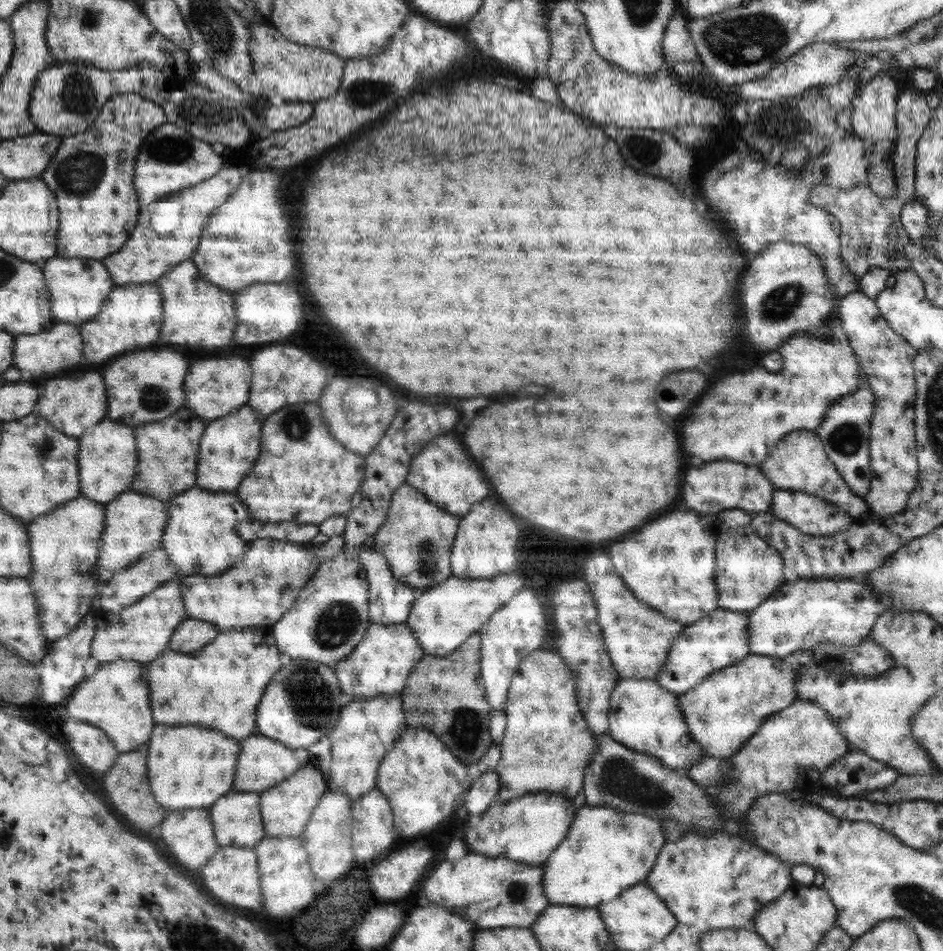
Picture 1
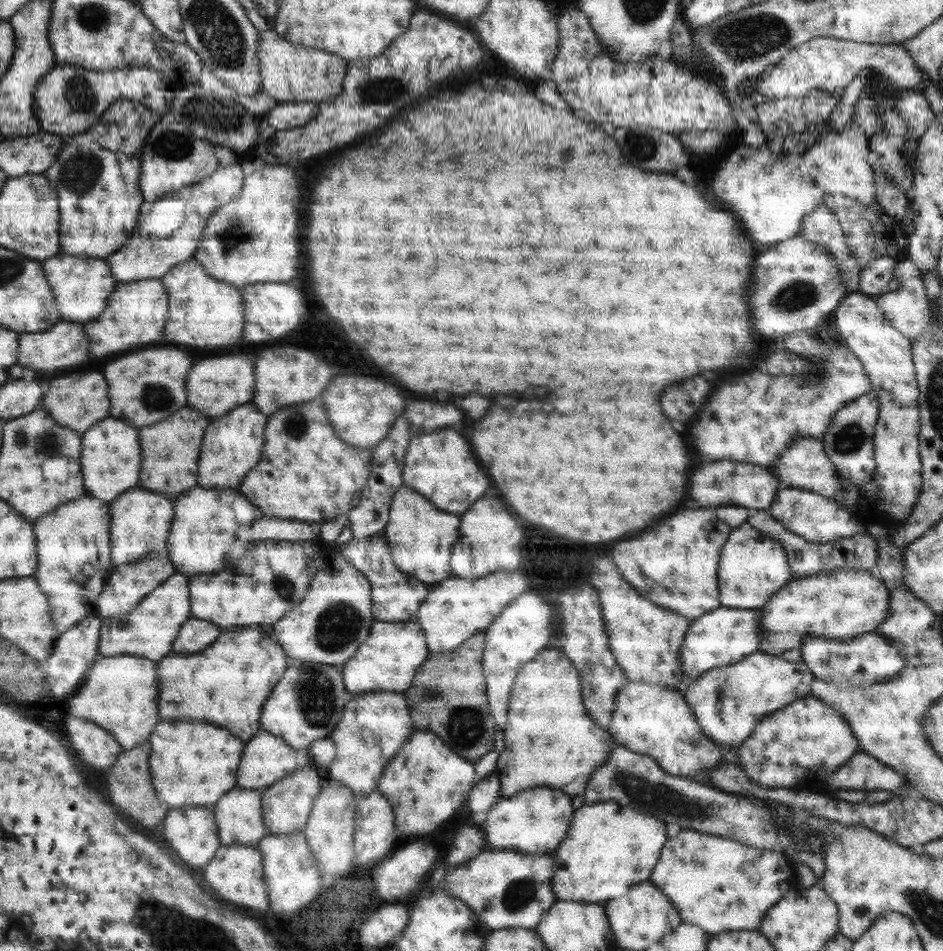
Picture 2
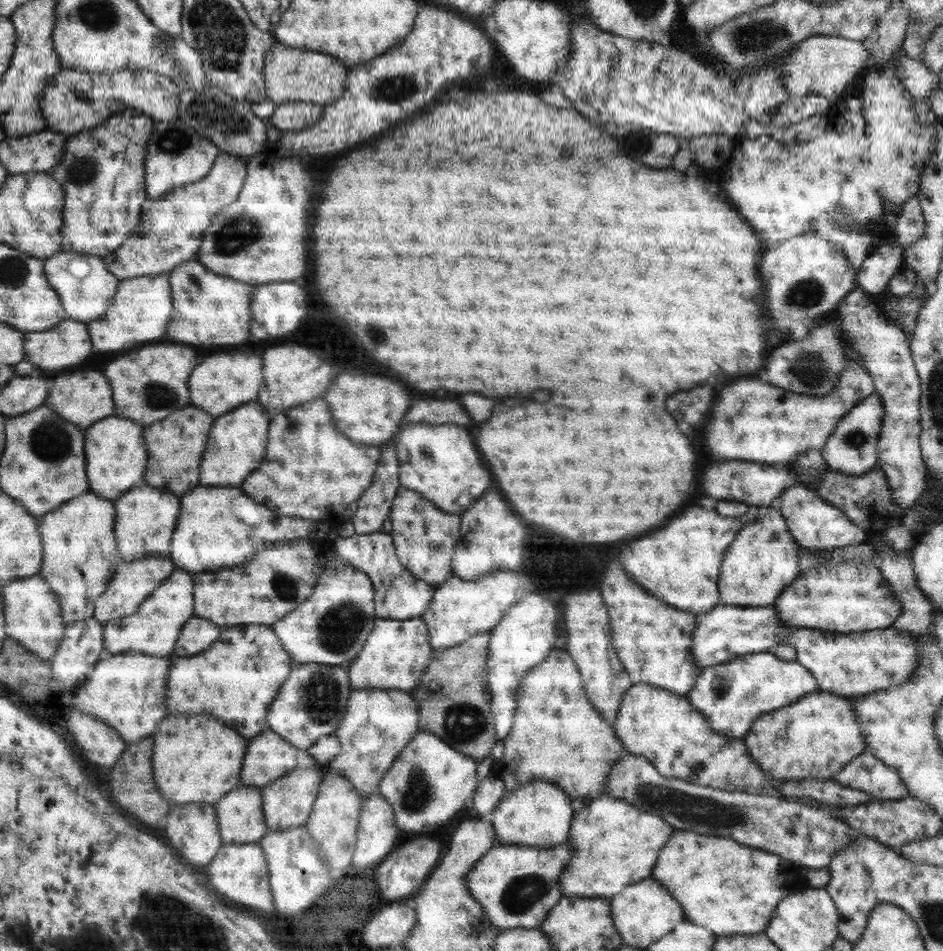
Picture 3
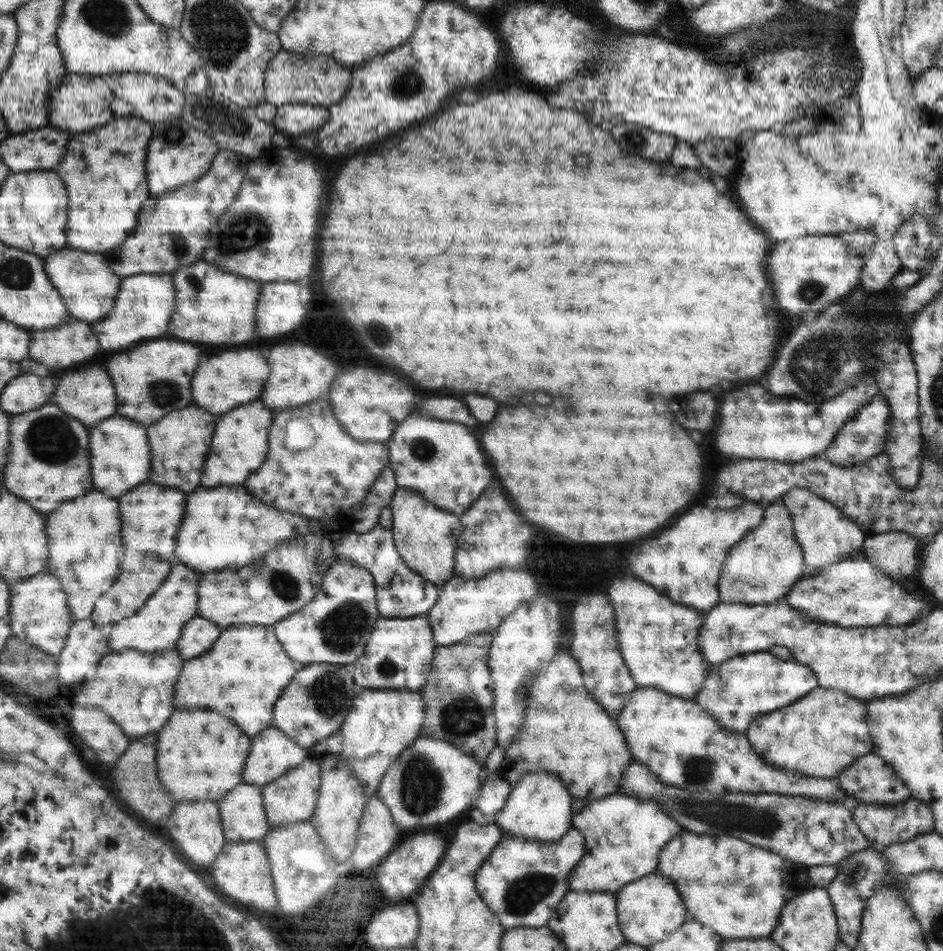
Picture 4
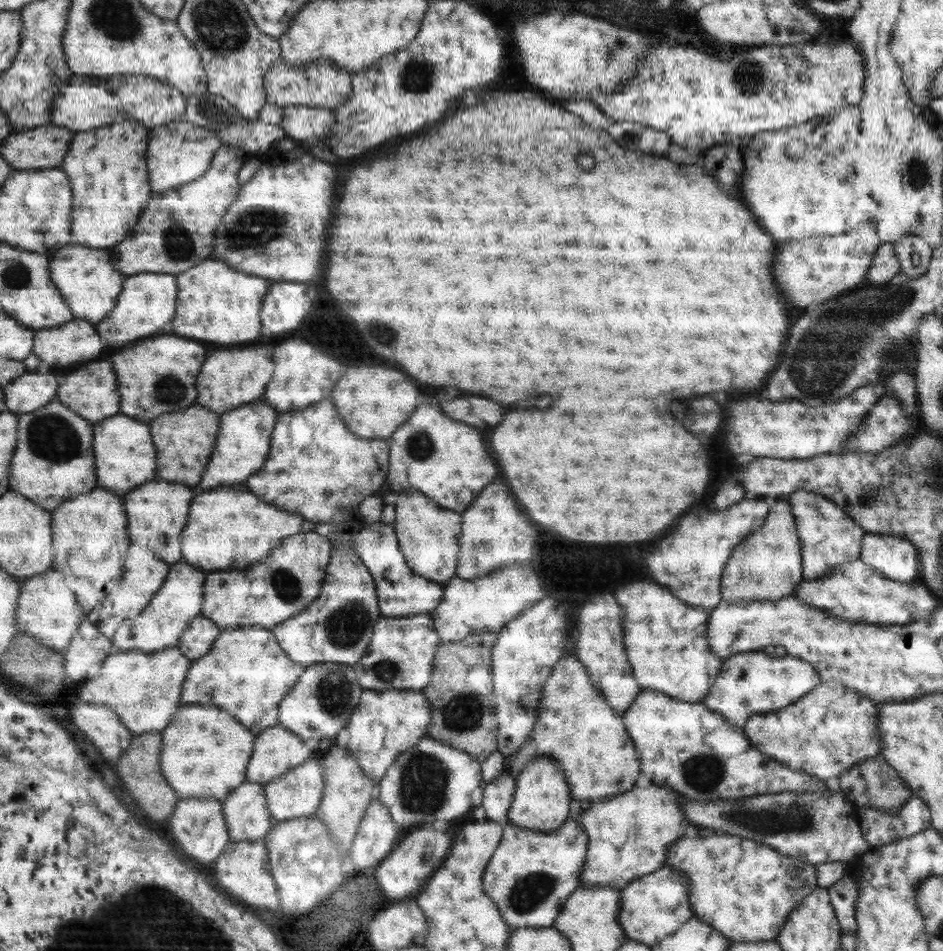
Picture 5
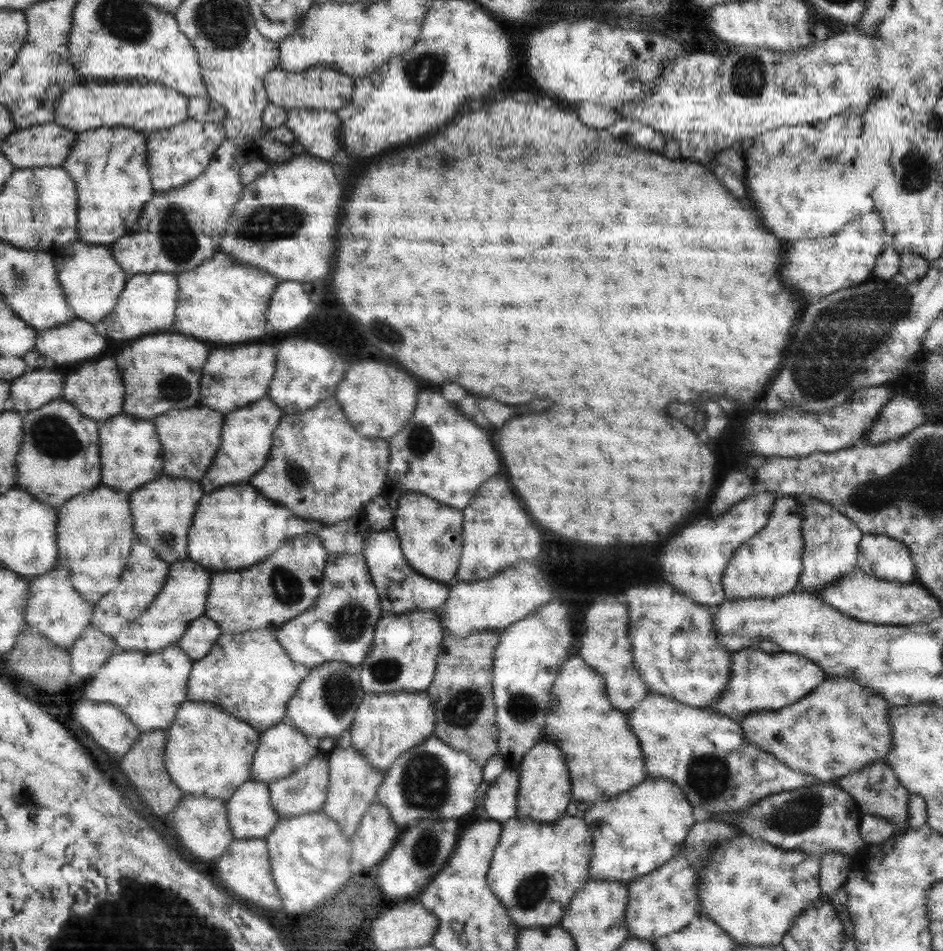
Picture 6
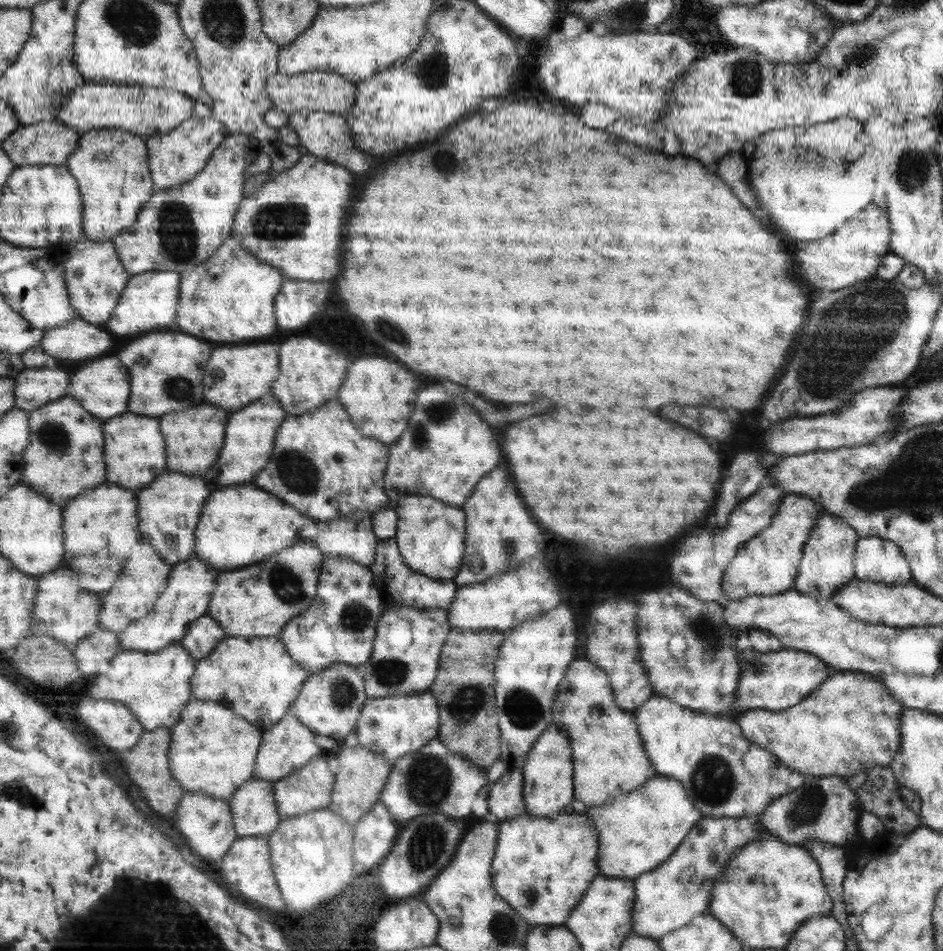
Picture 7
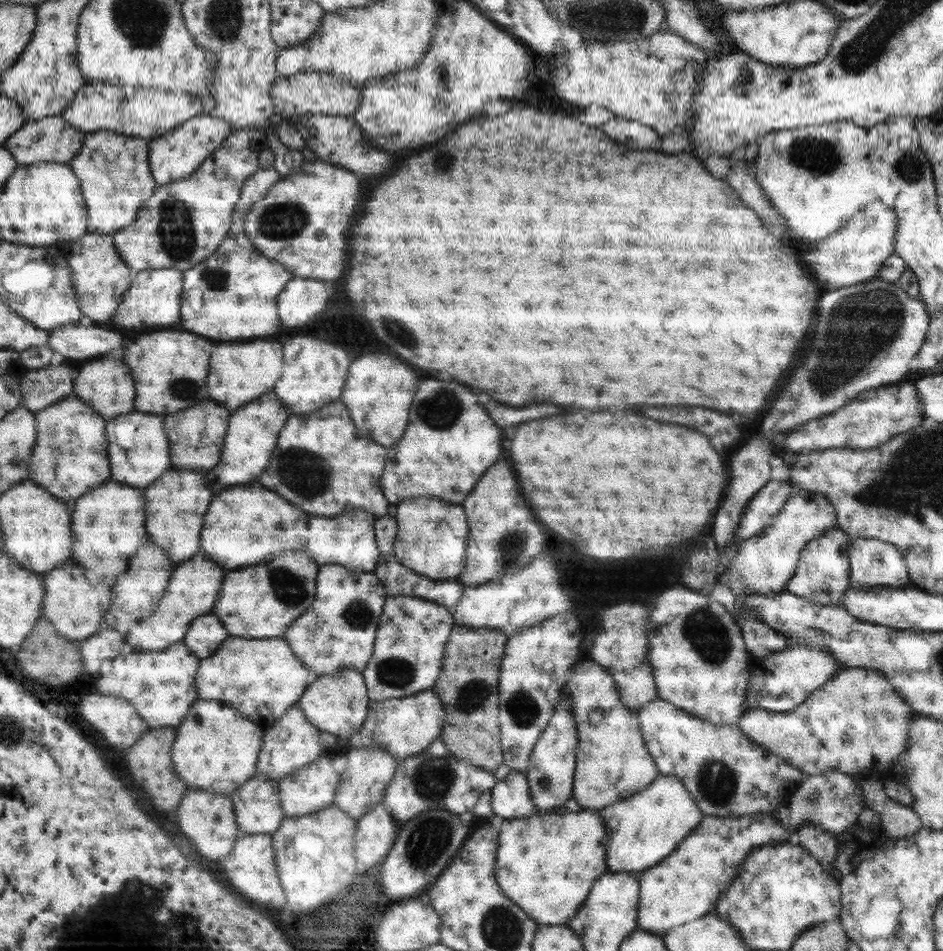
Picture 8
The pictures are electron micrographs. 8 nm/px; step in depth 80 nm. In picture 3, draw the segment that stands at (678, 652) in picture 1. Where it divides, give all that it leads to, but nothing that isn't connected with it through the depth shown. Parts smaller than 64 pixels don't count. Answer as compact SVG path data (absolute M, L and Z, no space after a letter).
M719 602L709 612L695 615L690 653L700 668L726 663L741 655L767 652L771 646L792 646L795 661L815 679L817 689L843 696L861 696L893 688L909 680L918 665L916 642L909 633L895 629L877 629L841 634L817 629L785 627L777 622L773 605L738 607Z

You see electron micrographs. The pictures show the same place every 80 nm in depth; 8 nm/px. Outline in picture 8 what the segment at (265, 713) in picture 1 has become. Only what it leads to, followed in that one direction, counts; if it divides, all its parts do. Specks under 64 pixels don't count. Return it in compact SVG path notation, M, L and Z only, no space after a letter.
M346 668L335 674L323 674L312 679L295 706L301 709L309 724L320 732L333 734L342 742L360 729L368 711L368 701L362 674Z

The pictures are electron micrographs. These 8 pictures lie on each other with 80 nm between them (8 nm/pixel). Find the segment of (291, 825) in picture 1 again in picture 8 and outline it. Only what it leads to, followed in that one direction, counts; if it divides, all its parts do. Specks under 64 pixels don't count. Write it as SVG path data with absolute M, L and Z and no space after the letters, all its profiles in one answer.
M323 751L317 759L277 781L279 804L285 817L303 816L332 804L340 776L331 765L333 756Z

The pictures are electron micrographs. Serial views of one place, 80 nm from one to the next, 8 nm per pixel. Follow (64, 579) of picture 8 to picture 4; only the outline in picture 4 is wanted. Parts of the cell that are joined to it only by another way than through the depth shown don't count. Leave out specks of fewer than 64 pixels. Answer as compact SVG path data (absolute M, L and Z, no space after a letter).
M41 571L27 579L11 583L9 588L11 632L15 636L21 636L45 654L56 658L64 647L65 637L67 637L70 624L73 621L67 595L61 590L57 577Z

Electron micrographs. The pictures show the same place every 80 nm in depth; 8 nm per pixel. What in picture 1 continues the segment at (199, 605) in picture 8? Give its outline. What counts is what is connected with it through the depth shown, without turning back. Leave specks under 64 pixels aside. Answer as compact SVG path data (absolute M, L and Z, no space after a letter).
M177 578L166 580L148 595L143 595L139 601L123 608L119 614L103 614L97 618L95 632L91 639L90 656L99 663L111 662L117 659L135 662L151 662L155 660L165 648L177 625L186 618L186 612L181 604L180 584Z

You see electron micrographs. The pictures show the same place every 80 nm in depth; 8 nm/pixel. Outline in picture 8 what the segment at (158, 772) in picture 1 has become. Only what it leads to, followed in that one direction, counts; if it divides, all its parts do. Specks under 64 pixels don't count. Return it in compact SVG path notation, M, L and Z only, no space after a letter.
M196 698L177 728L170 752L173 768L187 786L230 796L240 784L257 774L257 755L264 731L220 700Z

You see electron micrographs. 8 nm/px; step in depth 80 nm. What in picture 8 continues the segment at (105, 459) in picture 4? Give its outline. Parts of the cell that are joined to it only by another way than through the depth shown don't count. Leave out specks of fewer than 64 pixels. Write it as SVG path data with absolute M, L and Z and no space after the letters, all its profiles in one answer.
M134 410L104 420L111 480L143 490L149 482L154 482L165 470L171 468L168 440L163 432L161 418Z

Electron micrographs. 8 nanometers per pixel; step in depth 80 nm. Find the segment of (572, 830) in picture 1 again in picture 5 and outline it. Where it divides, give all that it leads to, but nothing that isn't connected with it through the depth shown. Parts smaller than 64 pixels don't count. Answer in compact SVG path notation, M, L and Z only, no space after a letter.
M653 782L643 788L633 786L625 792L585 804L579 811L578 824L587 836L587 849L577 886L581 888L607 887L619 892L629 882L640 876L651 874L663 865L668 846L690 830L689 821L680 809L676 792L672 788L662 787Z

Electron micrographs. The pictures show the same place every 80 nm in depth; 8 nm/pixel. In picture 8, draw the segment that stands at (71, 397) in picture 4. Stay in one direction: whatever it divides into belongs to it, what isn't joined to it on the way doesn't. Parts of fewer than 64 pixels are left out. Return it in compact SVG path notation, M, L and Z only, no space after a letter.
M103 356L83 364L78 371L74 371L73 394L77 395L87 408L101 416L110 419L134 411L135 396L133 380L127 366L121 360L106 360Z

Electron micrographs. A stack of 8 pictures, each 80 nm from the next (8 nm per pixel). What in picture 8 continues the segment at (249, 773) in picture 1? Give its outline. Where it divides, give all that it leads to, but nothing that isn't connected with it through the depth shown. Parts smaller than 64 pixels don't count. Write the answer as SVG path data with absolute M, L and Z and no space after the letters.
M299 707L288 708L286 713L263 733L257 755L257 773L278 781L285 775L289 775L298 768L313 762L326 750L318 741L319 734L320 730L309 724Z

